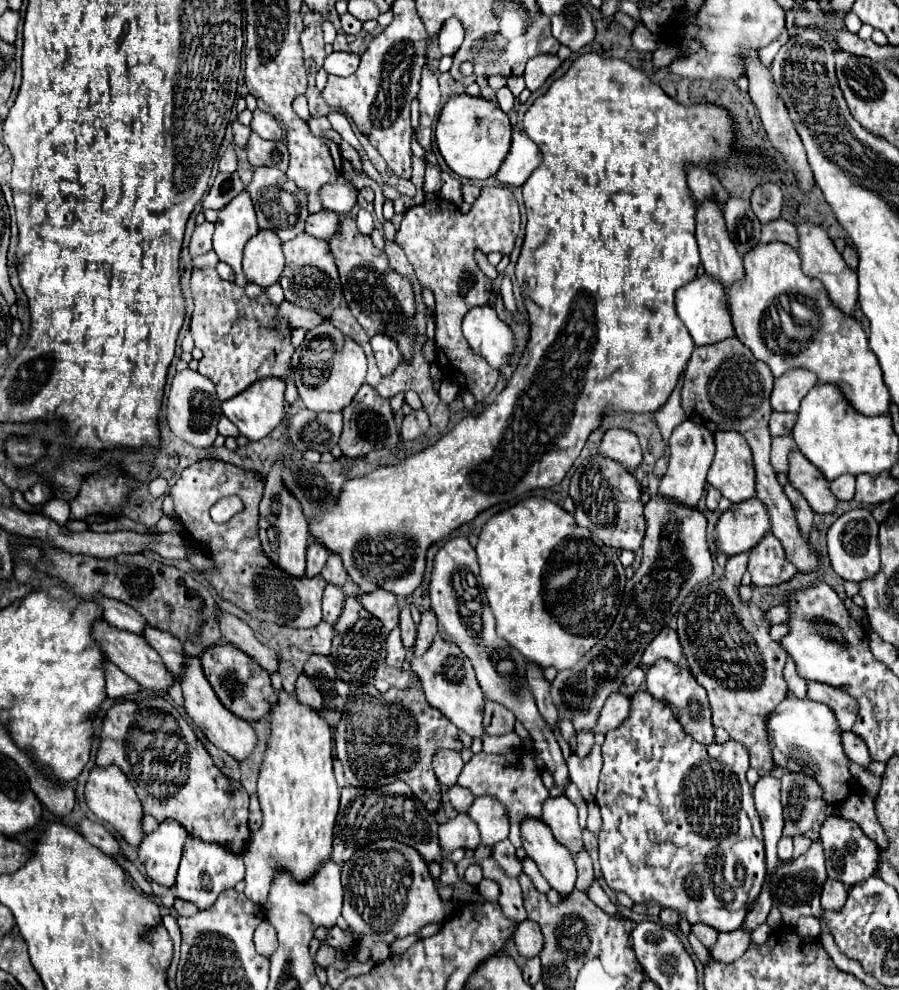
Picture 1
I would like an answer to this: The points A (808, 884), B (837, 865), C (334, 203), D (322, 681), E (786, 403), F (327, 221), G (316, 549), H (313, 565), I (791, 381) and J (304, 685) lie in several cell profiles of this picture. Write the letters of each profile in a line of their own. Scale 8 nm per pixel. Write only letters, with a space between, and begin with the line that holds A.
A
B
C
D
E I
F
G H
J

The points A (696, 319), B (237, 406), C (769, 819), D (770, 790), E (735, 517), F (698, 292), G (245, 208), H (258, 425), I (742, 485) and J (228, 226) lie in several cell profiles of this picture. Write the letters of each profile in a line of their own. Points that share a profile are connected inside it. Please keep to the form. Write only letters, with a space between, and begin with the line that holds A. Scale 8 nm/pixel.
A F
B H
C D
E
G J
I

